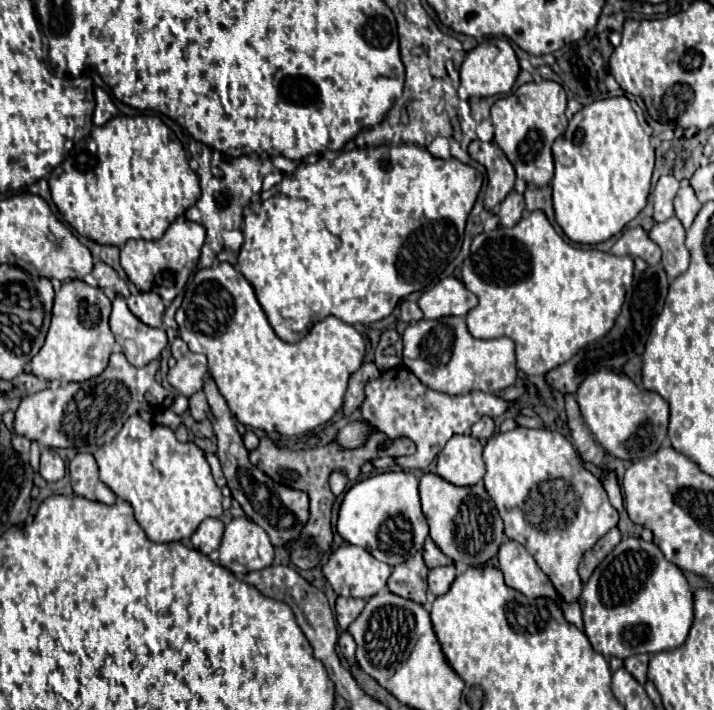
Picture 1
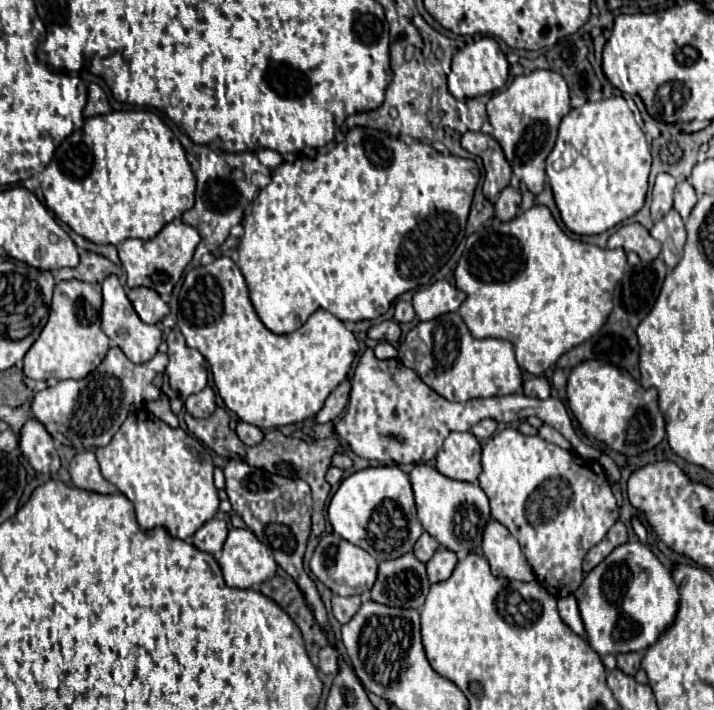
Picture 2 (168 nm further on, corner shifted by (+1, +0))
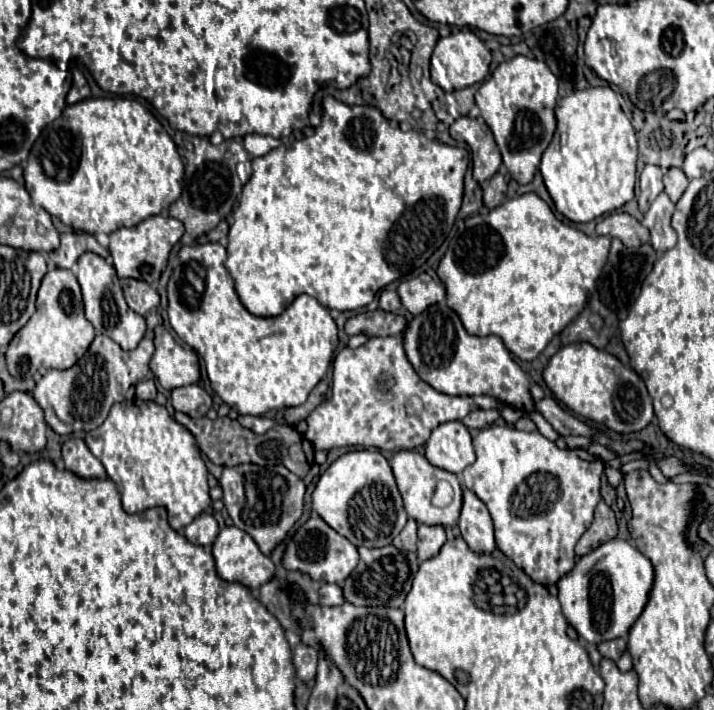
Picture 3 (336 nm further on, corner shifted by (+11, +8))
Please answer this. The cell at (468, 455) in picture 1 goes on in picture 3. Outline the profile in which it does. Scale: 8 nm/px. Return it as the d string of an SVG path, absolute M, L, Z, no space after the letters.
M461 422L439 424L425 444L425 458L443 470L453 474L463 472L475 462L469 430Z

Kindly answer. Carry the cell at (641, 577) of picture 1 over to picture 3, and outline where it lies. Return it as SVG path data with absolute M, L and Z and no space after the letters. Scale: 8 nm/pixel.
M613 538L579 558L575 568L557 582L557 596L563 606L563 616L577 634L587 642L599 644L603 640L627 636L629 626L633 626L637 614L645 608L651 586L651 562L633 544Z

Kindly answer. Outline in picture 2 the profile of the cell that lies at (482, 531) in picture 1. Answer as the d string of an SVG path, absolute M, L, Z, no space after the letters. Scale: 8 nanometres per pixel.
M417 464L411 472L411 486L417 502L417 518L443 548L453 552L473 552L481 548L483 530L491 520L489 498L477 482L459 482L439 474L427 464Z

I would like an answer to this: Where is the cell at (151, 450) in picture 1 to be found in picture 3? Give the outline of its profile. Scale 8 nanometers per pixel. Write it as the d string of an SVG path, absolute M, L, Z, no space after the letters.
M117 402L113 404L107 420L85 434L85 442L95 458L101 460L101 464L107 470L107 476L117 484L123 500L123 508L129 514L143 512L153 506L163 506L169 510L169 526L173 530L181 530L187 524L195 520L203 510L211 506L209 498L209 486L207 486L207 468L199 454L199 446L195 442L195 436L177 420L173 420L165 406L159 406L155 402L143 402L137 404L130 402Z

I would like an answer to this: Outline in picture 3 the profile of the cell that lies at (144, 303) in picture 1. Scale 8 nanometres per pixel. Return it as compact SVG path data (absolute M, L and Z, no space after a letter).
M129 278L129 280L121 280L121 286L129 308L135 310L137 314L147 314L149 310L159 306L157 290L153 290L145 280Z

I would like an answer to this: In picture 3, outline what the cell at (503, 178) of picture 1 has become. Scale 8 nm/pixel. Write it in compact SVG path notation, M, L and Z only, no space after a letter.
M461 116L451 124L451 136L469 144L473 158L473 178L479 184L485 184L501 166L501 154L489 126L481 118Z

